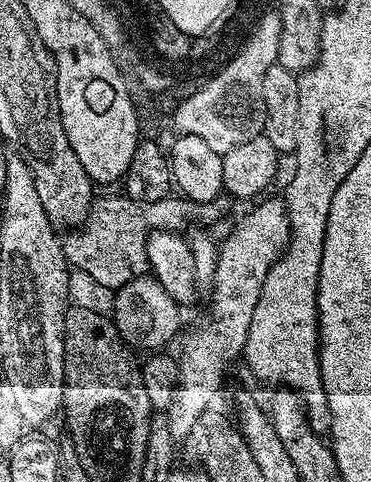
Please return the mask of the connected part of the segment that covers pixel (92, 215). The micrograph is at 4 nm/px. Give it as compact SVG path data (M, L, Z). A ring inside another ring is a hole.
M178 195L165 197L156 203L137 205L131 197L95 196L90 203L86 221L77 226L67 237L61 238L62 250L66 256L67 265L87 273L98 285L103 285L109 291L117 291L122 286L133 281L135 277L147 272L145 243L154 230L181 230L185 221L203 221L203 226L210 227L213 221L218 221L230 209L232 204L229 196L223 195L195 203ZM78 268L78 269L77 269Z

